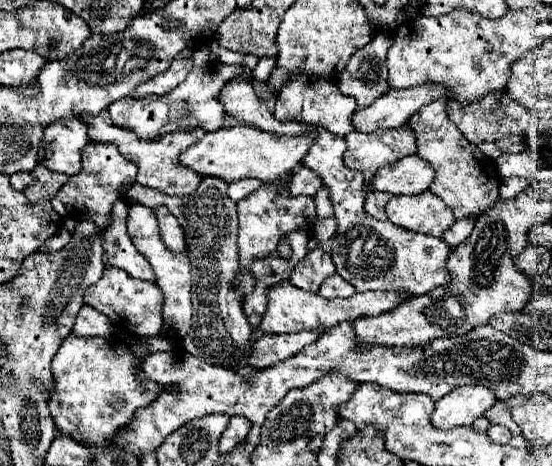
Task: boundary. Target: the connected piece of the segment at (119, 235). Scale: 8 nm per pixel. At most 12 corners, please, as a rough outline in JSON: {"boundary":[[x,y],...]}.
{"boundary":[[131,203],[113,205],[103,231],[107,261],[131,277],[155,281],[149,261],[127,233]]}

